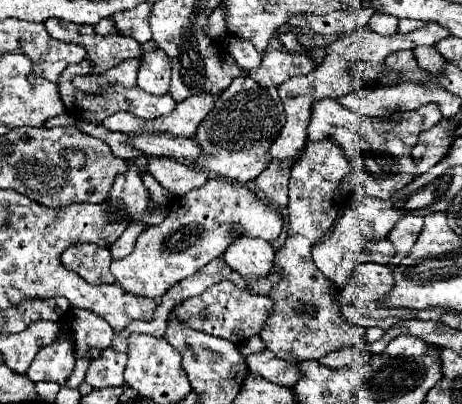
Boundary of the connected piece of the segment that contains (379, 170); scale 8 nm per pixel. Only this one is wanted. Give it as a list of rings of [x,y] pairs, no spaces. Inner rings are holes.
[[[318,99],[312,103],[312,119],[308,125],[308,139],[320,141],[322,137],[334,137],[342,145],[346,157],[354,165],[352,175],[342,183],[342,191],[354,197],[378,197],[386,199],[410,183],[414,165],[410,161],[410,149],[416,145],[418,135],[434,127],[442,119],[440,107],[436,103],[422,105],[414,111],[402,111],[388,117],[366,117],[352,109],[342,107],[336,99]]]

